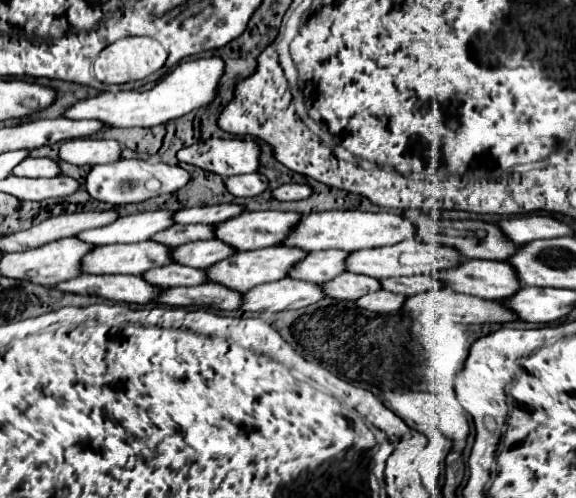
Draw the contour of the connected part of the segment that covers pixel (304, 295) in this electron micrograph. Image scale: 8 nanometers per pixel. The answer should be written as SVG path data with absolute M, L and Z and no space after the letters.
M283 278L277 282L269 282L265 286L255 286L253 290L243 294L243 302L239 306L241 312L283 312L297 310L309 304L315 304L323 298L319 284Z

